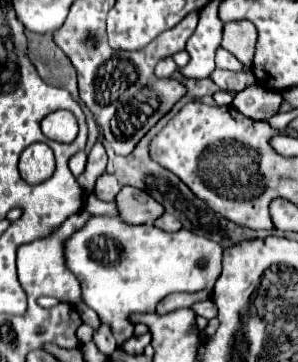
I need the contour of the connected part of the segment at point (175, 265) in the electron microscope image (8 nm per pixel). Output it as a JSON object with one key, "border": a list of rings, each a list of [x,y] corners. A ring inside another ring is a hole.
{"border":[[[93,216],[85,228],[75,232],[65,242],[65,258],[67,268],[79,278],[79,284],[83,286],[83,300],[89,308],[93,308],[99,314],[99,320],[103,324],[109,324],[117,344],[121,346],[127,338],[133,336],[133,324],[129,322],[129,314],[133,312],[155,312],[155,306],[173,292],[195,292],[203,288],[213,288],[219,272],[221,272],[221,258],[223,248],[203,236],[197,236],[189,230],[179,232],[165,232],[153,224],[125,224],[121,218],[113,216]],[[205,258],[207,266],[199,268],[197,260]]]}

